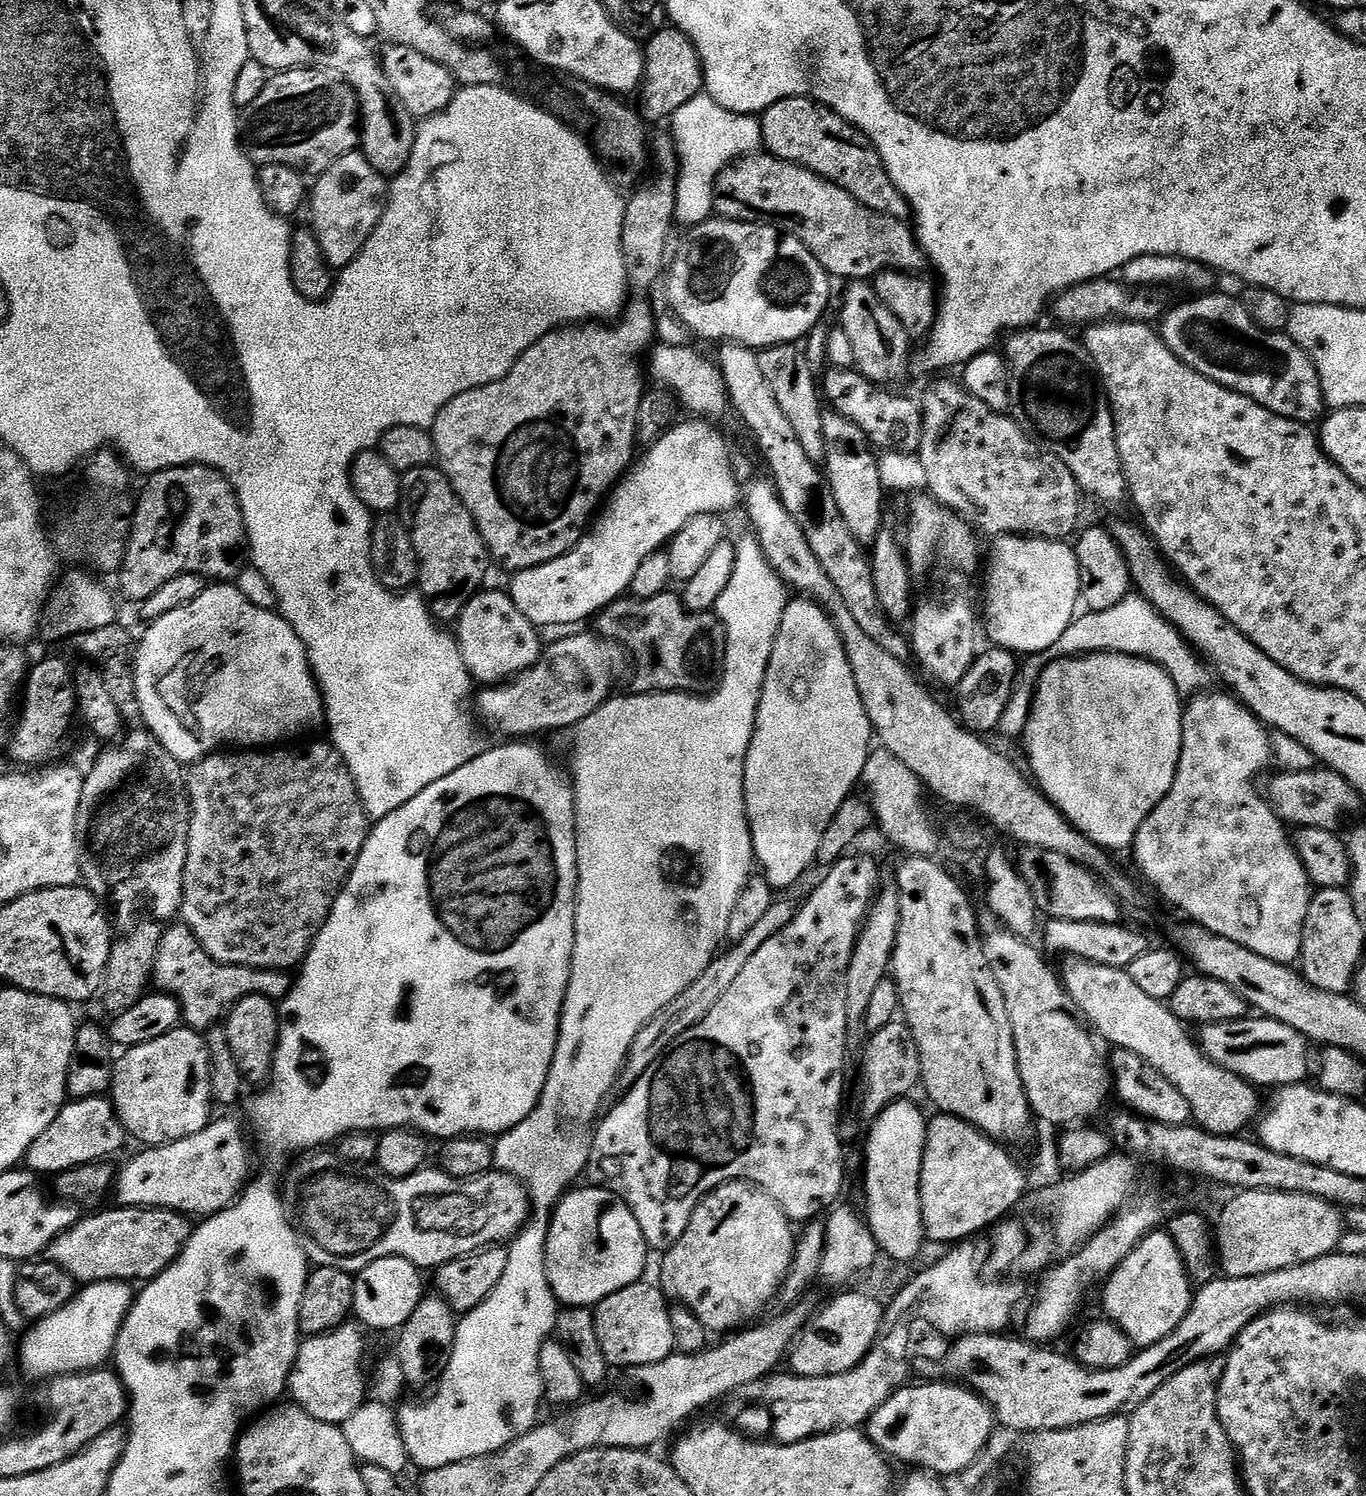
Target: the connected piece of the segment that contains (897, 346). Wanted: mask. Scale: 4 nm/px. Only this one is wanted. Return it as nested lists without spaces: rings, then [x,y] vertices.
[[[852,282],[844,292],[844,305],[840,308],[839,327],[846,330],[854,350],[856,371],[863,372],[871,384],[892,386],[908,372],[908,343],[910,337],[902,322],[890,314],[890,310],[880,301],[875,287],[868,282]]]

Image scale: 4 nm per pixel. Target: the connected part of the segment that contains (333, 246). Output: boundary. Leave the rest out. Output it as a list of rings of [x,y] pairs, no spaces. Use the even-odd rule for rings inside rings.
[[[351,152],[334,166],[330,166],[321,176],[315,177],[310,188],[310,208],[312,204],[312,233],[318,238],[318,246],[322,246],[322,254],[328,267],[339,270],[354,258],[366,246],[370,234],[378,226],[384,213],[384,205],[388,202],[389,181],[359,152]]]

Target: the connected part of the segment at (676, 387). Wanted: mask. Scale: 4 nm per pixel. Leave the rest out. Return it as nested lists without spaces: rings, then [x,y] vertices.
[[[659,344],[651,349],[647,357],[647,375],[651,379],[653,376],[661,389],[670,390],[677,405],[693,417],[716,422],[719,416],[729,415],[728,391],[719,367],[692,348],[683,348],[680,344]]]

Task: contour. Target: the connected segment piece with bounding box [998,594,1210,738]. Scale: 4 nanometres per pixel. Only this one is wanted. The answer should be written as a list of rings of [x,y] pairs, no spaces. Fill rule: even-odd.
[[[1130,594],[1122,598],[1118,606],[1110,606],[1110,610],[1085,611],[1077,615],[1076,619],[1070,622],[1070,626],[1066,626],[1062,638],[1054,642],[1054,646],[1050,646],[1044,652],[1025,655],[1019,661],[1016,677],[1012,680],[1010,702],[1006,702],[1006,710],[1002,710],[999,735],[1023,737],[1026,722],[1030,718],[1032,699],[1036,697],[1036,684],[1048,663],[1062,660],[1065,656],[1086,656],[1089,652],[1117,652],[1153,660],[1172,675],[1174,686],[1184,698],[1191,698],[1209,687],[1209,665],[1201,659],[1196,649],[1154,605],[1146,602],[1144,596]]]

